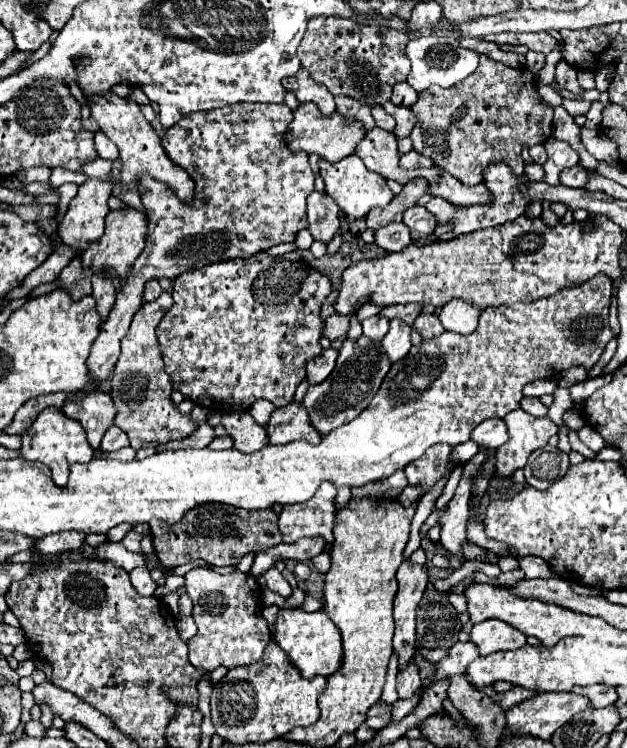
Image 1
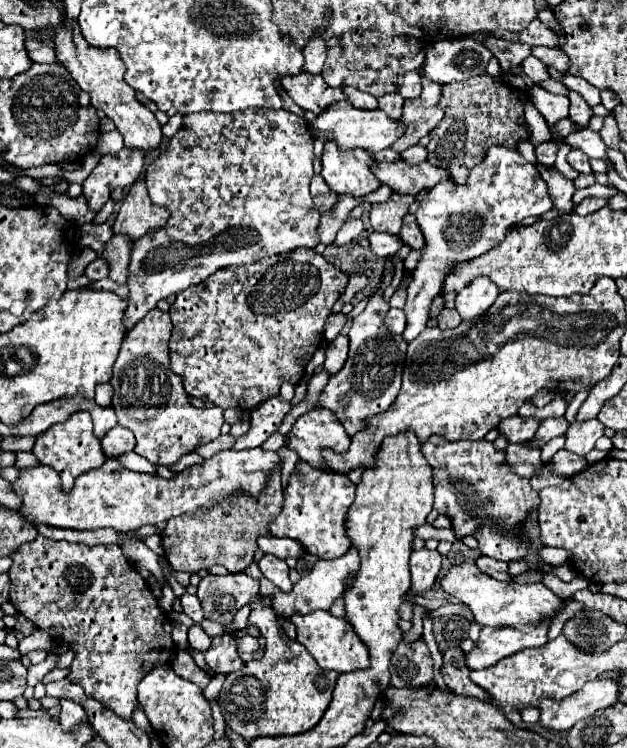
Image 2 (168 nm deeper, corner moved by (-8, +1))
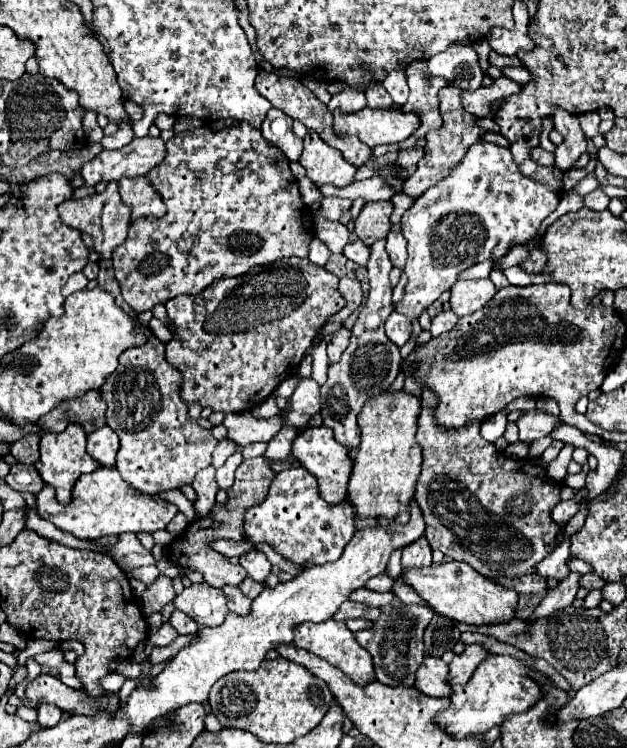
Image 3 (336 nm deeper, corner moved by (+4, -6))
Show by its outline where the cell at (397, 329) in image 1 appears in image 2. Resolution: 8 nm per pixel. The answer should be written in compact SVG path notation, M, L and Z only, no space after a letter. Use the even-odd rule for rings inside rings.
M488 148L486 158L476 168L472 168L464 186L450 180L436 184L436 188L428 192L416 210L416 220L424 232L426 246L408 286L408 298L404 306L406 330L402 332L402 338L412 342L426 328L430 302L440 294L444 272L454 262L484 254L488 248L494 248L500 244L500 240L504 240L510 226L520 224L526 216L540 216L550 208L552 200L548 186L542 180L538 168L510 148Z

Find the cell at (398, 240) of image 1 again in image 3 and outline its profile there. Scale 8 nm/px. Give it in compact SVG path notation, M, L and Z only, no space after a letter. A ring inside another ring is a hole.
M360 241L348 243L342 253L344 253L346 259L350 259L350 261L354 261L358 265L366 265L368 263L368 247L364 243L360 243Z

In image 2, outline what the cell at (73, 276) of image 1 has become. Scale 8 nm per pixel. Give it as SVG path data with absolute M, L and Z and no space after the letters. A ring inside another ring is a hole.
M96 258L94 262L90 262L86 266L86 272L84 274L86 274L88 280L102 280L102 278L108 276L108 262L102 260L102 258Z

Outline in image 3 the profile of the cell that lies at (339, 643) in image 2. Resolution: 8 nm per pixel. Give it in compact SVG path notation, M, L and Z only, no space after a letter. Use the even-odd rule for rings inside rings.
M324 621L324 623L302 623L300 627L294 629L294 647L306 649L314 655L318 655L320 659L326 659L328 663L336 665L340 671L344 671L352 681L356 681L360 687L368 685L374 681L374 663L372 657L368 655L368 651L364 647L360 647L354 639L354 633L346 627L344 621Z

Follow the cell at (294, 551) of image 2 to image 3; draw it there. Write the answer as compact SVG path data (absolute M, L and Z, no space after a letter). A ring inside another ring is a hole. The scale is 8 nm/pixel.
M216 539L210 543L210 547L226 557L240 557L254 549L254 545L248 541L230 541L230 539Z

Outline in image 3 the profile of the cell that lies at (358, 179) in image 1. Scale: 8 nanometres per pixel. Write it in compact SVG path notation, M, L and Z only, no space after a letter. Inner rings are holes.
M308 129L304 137L304 149L298 163L314 183L332 183L336 187L350 185L356 173L356 167L350 165L340 151L326 145L312 129Z

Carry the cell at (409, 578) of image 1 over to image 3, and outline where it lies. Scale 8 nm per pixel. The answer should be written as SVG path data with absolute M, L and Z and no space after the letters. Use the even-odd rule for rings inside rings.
M420 537L416 543L410 543L410 547L402 549L402 567L426 567L426 565L432 565L432 549L424 537Z

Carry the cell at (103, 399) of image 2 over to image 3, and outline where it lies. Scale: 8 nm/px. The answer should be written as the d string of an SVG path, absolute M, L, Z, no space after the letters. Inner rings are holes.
M88 391L76 399L64 399L48 415L42 415L36 425L42 433L64 431L68 425L76 423L86 433L92 433L106 425L106 403L100 397L100 391Z

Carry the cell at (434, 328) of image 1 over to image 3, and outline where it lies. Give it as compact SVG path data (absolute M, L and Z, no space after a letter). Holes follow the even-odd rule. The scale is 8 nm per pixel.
M442 311L440 315L436 315L436 317L432 319L432 329L430 329L430 331L432 331L434 337L438 337L438 335L442 335L442 333L452 331L456 323L458 323L458 317L456 317L452 311Z

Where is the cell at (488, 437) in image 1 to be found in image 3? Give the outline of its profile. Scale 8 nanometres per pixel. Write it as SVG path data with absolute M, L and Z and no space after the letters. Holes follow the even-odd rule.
M532 409L532 411L524 411L516 421L516 425L520 429L520 441L536 441L540 437L550 435L560 425L560 419L544 411Z

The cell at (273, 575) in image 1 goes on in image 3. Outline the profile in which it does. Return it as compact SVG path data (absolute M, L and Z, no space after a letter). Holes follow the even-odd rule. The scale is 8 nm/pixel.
M256 549L250 551L250 553L244 553L240 557L240 565L248 571L248 577L252 577L260 583L264 583L264 579L270 573L270 567L272 567L270 561L266 559L266 555L262 551L256 551Z

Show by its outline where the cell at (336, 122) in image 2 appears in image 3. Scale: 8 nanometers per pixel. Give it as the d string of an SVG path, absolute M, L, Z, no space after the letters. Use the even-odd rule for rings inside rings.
M364 107L356 113L334 111L336 133L356 135L368 147L392 145L406 141L420 127L416 113L404 113L400 107L372 109Z

